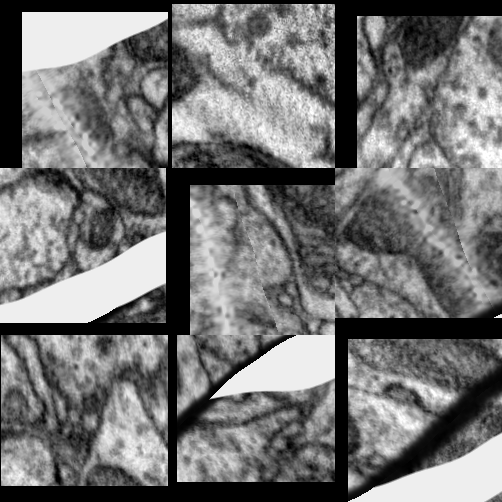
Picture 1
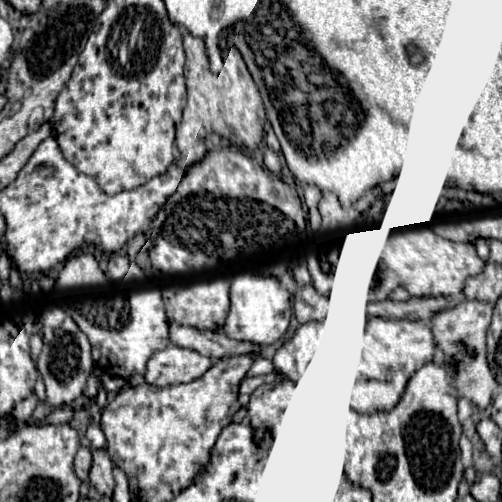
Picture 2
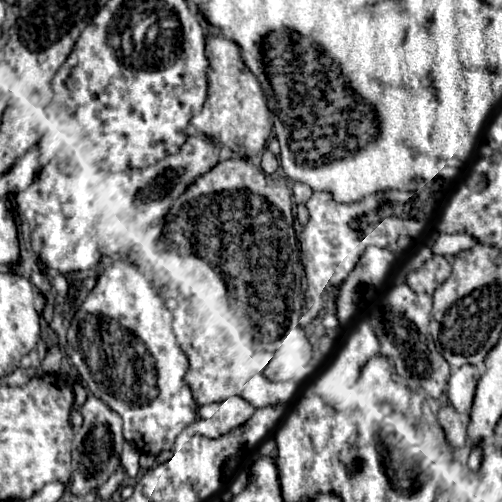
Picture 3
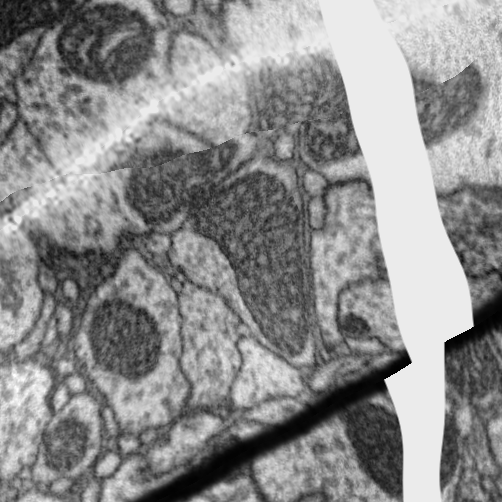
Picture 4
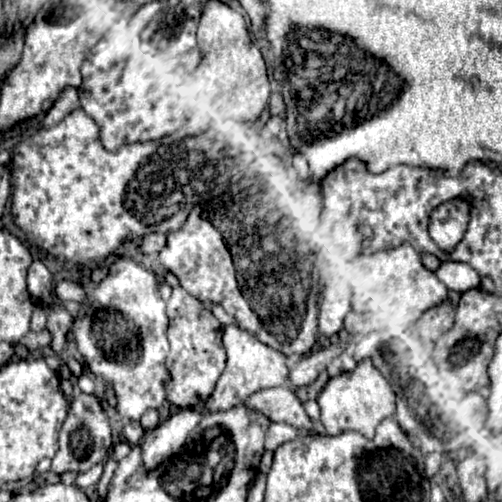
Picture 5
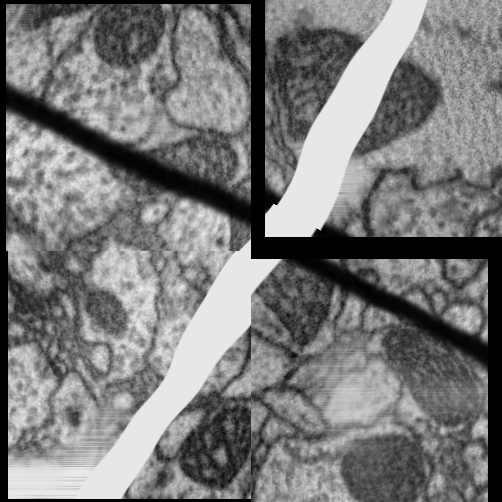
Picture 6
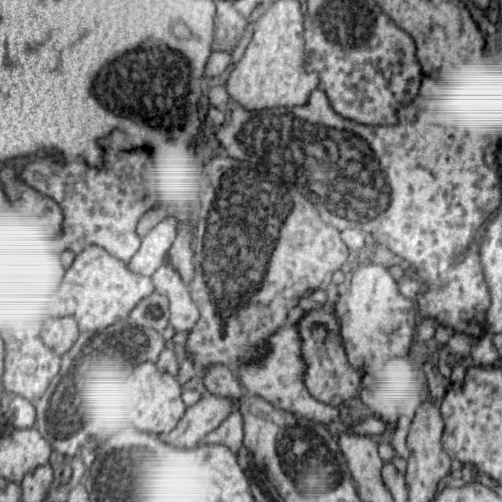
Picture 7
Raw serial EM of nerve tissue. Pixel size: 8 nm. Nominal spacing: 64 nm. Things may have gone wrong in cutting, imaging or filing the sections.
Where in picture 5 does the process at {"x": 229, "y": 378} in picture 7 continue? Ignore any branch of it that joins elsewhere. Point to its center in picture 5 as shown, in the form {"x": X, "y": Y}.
{"x": 308, "y": 370}

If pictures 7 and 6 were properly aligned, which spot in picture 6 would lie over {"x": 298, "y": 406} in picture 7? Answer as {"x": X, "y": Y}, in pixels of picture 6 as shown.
{"x": 233, "y": 396}

